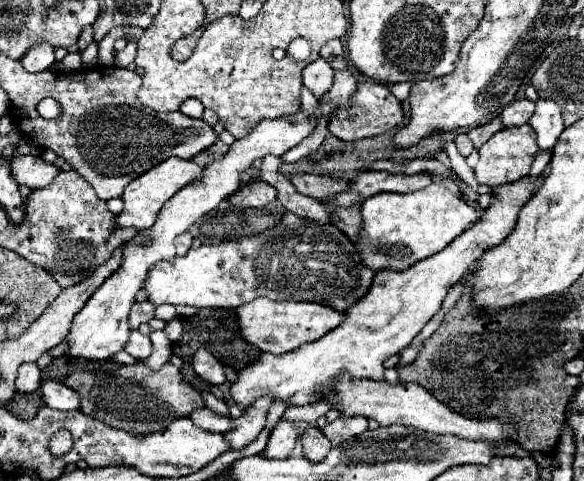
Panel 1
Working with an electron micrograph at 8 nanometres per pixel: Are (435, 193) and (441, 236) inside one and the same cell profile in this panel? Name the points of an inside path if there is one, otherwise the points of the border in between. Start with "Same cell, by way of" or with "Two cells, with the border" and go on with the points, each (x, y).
Same cell, by way of (428, 216)

